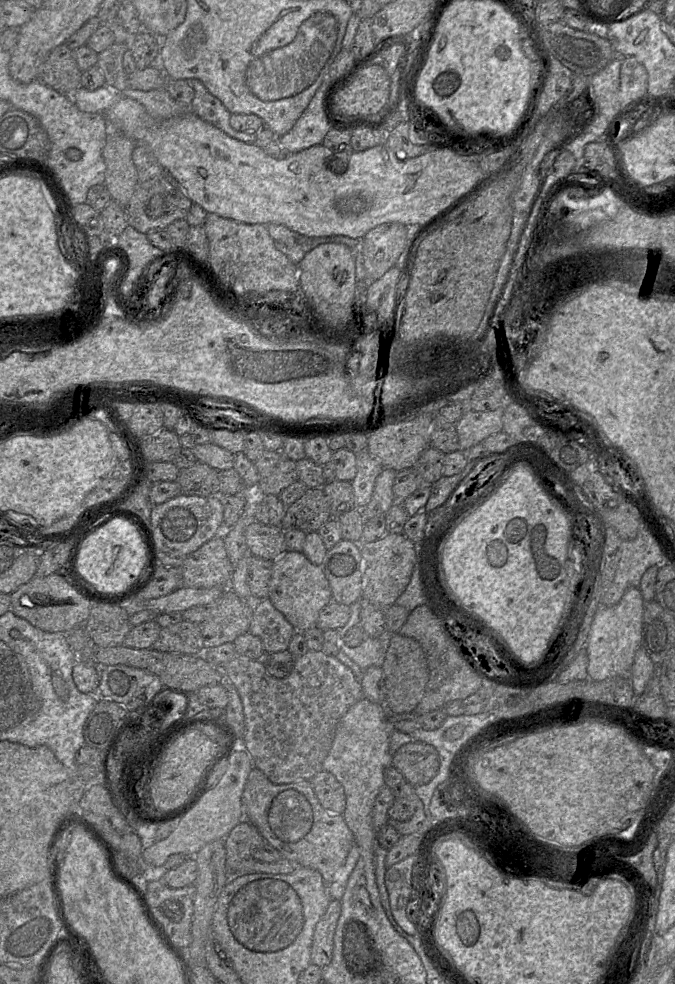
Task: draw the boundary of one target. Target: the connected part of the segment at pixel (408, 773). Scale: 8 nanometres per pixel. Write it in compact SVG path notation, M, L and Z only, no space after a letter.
M413 741L402 745L392 758L392 765L412 786L428 784L438 773L440 757L430 744Z

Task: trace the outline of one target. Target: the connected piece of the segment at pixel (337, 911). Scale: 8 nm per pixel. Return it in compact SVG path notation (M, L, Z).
M331 899L328 908L315 926L311 948L311 963L324 967L332 959L334 934L341 914L341 901Z

